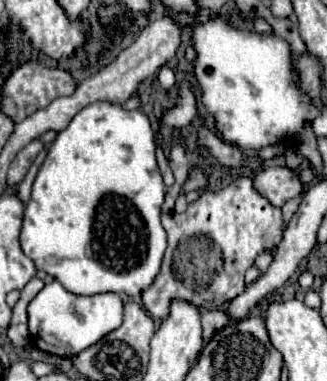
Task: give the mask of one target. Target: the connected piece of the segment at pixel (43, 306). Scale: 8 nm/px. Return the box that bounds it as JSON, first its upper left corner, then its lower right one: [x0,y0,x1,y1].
[27,282,123,358]

